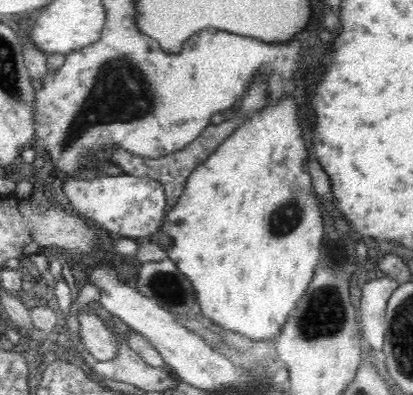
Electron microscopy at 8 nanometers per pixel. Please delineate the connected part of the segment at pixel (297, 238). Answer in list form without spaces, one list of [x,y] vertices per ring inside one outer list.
[[[286,96],[276,101],[268,98],[267,103],[261,111],[249,114],[238,128],[203,162],[196,170],[189,175],[183,193],[179,201],[167,212],[165,220],[161,225],[164,232],[165,243],[163,244],[168,258],[176,263],[176,267],[192,281],[196,289],[196,301],[200,305],[201,318],[206,317],[213,320],[220,327],[229,331],[230,336],[243,335],[256,344],[270,346],[281,328],[284,326],[290,312],[292,312],[304,296],[314,271],[317,269],[318,258],[320,258],[320,247],[324,234],[324,222],[320,211],[320,200],[316,198],[312,177],[310,177],[306,160],[308,160],[308,148],[300,129],[300,116],[294,98]]]

